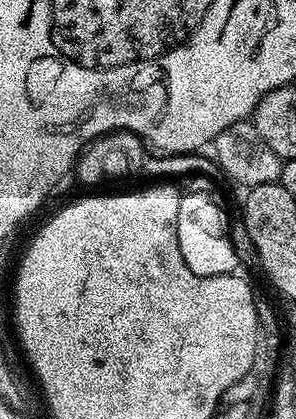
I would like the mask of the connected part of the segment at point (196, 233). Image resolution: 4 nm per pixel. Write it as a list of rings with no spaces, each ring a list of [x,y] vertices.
[[[197,184],[193,190],[193,192],[184,191],[178,202],[175,244],[177,262],[182,262],[183,272],[191,273],[194,280],[221,280],[233,275],[239,280],[239,285],[247,288],[247,293],[253,296],[255,288],[252,279],[246,268],[239,264],[239,258],[234,254],[233,244],[227,236],[229,224],[226,221],[226,210],[208,195],[213,190],[211,185],[207,184],[202,188]]]

